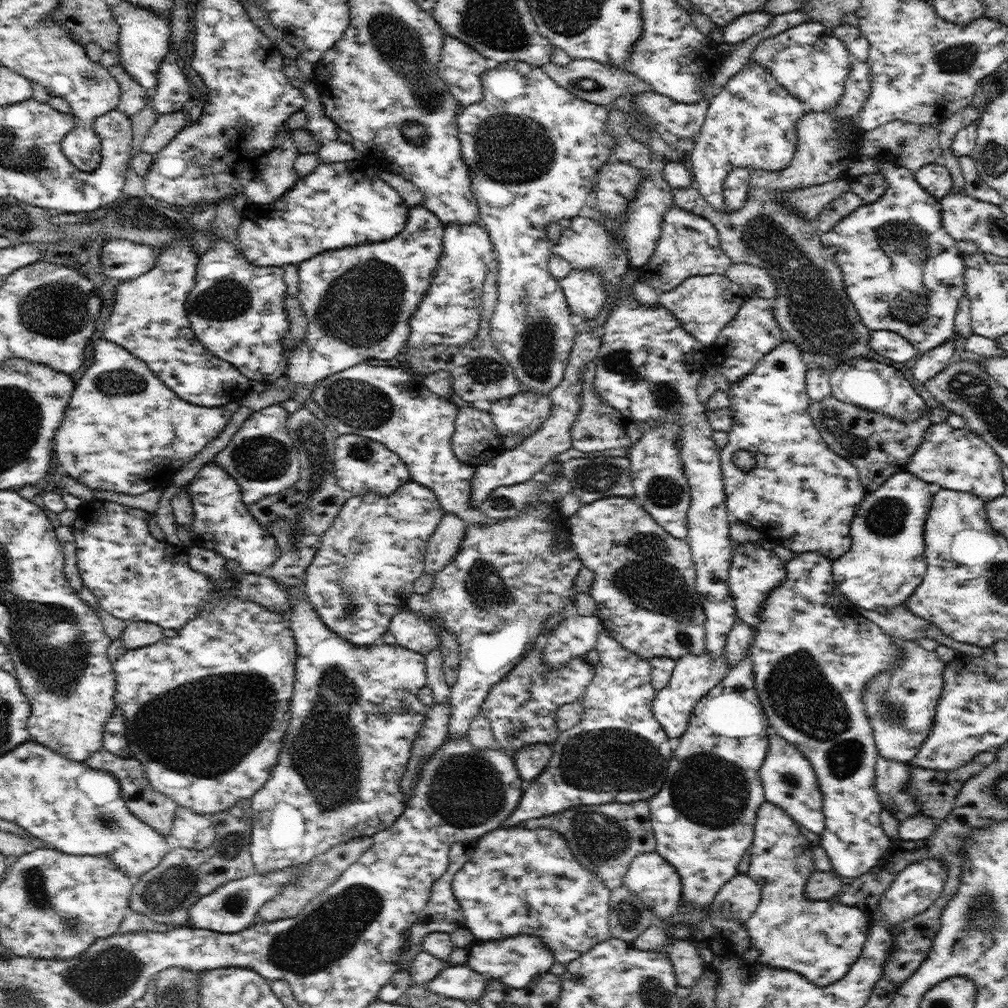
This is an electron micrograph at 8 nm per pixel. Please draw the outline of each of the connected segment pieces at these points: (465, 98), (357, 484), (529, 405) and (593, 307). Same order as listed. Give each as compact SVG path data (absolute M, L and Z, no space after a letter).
M446 33L441 57L439 77L461 108L480 102L483 97L481 74L486 72L485 56L459 38Z
M336 434L334 472L338 484L350 494L364 496L369 492L390 496L411 480L410 471L402 459L381 442L355 434Z
M521 391L512 398L491 402L489 413L503 438L534 434L547 421L552 411L548 393Z
M574 270L559 280L575 319L592 322L606 304L604 282L594 270Z

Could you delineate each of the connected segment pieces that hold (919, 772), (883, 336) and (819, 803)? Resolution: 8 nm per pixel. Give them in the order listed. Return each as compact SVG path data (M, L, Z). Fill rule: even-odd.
M990 750L990 752L982 752L970 762L968 766L962 766L958 770L946 770L946 772L919 768L910 765L910 784L908 784L908 795L913 796L919 800L922 805L922 811L926 817L932 818L938 824L941 824L954 810L955 798L960 794L962 786L976 776L992 762L996 762L996 752L998 750Z
M890 330L872 331L870 348L874 352L878 352L880 356L890 358L894 362L902 362L907 367L918 354L917 350L910 345L906 338Z
M771 731L768 755L762 764L760 775L765 799L782 808L798 825L820 835L825 829L823 795L816 780L812 764L805 755L779 734Z

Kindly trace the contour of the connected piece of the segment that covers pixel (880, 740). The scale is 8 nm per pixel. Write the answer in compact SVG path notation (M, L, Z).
M891 636L891 642L901 648L901 659L891 669L866 683L862 702L872 725L879 756L908 764L916 757L932 730L944 686L945 663L936 651L922 648L915 640Z

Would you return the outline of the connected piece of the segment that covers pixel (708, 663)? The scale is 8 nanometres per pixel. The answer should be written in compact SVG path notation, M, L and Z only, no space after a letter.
M706 648L702 654L683 654L675 661L675 667L668 684L657 691L651 708L656 720L671 740L677 742L682 738L697 702L710 689L722 682L728 671L729 666L725 651L713 659Z

